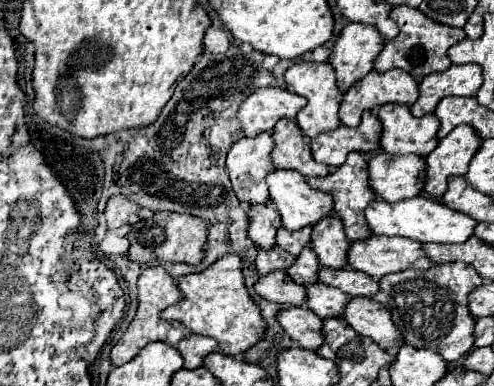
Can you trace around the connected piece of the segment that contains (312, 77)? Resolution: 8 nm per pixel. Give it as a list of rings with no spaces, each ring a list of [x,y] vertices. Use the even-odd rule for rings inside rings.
[[[298,62],[292,68],[288,68],[286,82],[288,82],[288,88],[292,92],[296,92],[296,94],[300,94],[308,100],[308,104],[296,116],[296,124],[300,126],[300,130],[308,138],[316,138],[318,134],[332,132],[340,126],[338,108],[340,108],[340,102],[342,102],[342,92],[336,86],[334,68],[328,62],[324,62],[324,64],[320,64],[320,62]]]

